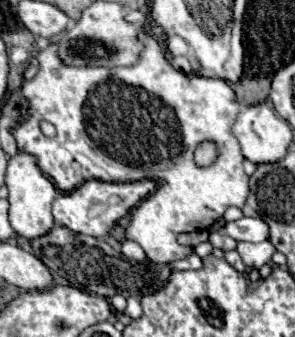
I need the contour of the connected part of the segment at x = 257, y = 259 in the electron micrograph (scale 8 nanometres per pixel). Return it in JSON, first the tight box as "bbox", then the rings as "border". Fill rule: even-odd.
{"bbox":[236,240,276,268],"border":[[[264,240],[264,242],[258,242],[258,244],[252,244],[252,242],[238,242],[236,250],[240,252],[242,260],[246,266],[252,266],[252,268],[260,268],[264,264],[268,264],[272,260],[272,254],[276,252],[276,248]]]}

